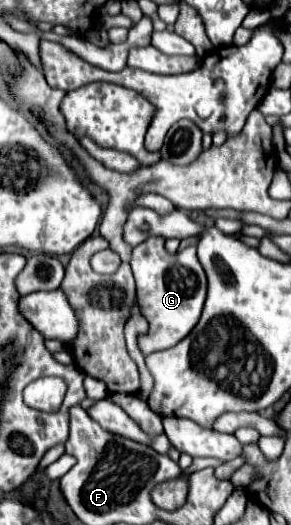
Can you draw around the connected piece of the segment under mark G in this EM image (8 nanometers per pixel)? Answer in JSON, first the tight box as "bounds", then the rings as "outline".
{"bounds":[131,236,207,356],"outline":[[[163,236],[147,238],[145,242],[133,248],[133,258],[131,258],[131,270],[137,284],[141,314],[149,322],[147,334],[137,336],[139,348],[145,356],[157,350],[167,350],[177,346],[199,320],[207,294],[207,278],[201,264],[197,262],[195,246],[189,246],[177,254],[167,254],[163,246],[153,246],[153,242],[165,242],[165,238]]]}

